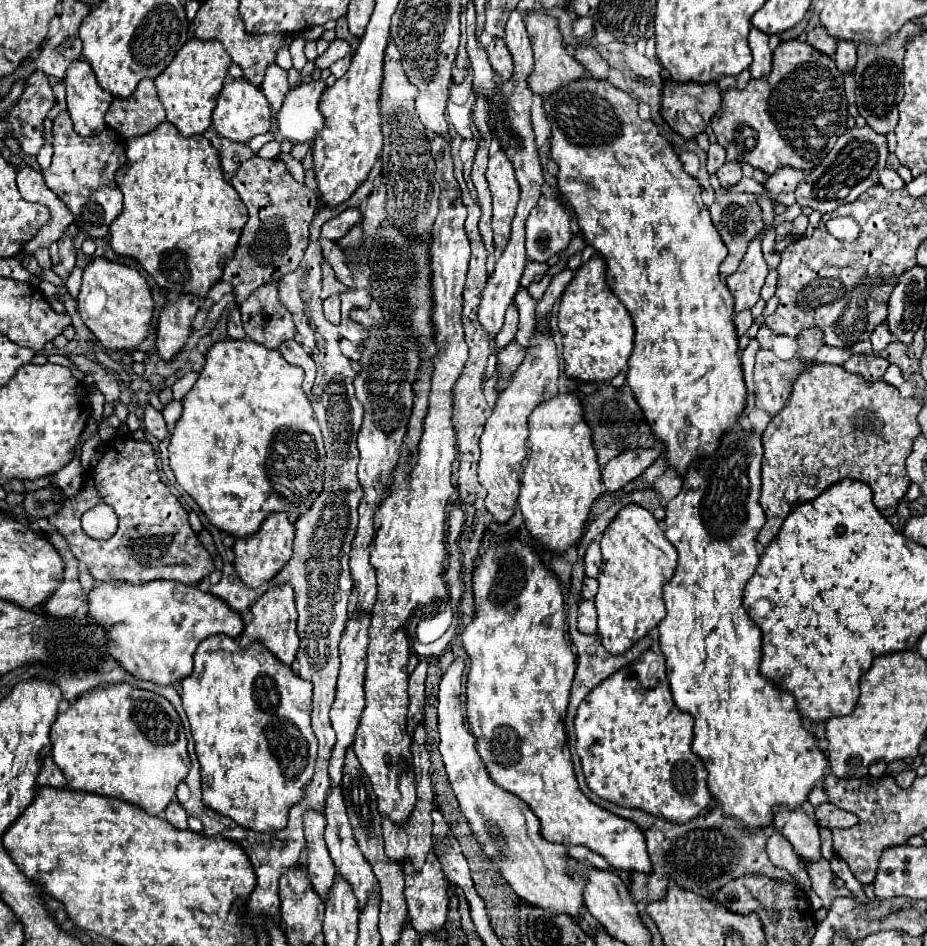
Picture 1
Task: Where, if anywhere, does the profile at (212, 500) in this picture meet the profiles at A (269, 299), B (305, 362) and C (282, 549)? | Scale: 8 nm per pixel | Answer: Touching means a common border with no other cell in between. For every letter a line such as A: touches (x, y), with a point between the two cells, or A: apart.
A: touches (261, 345)
B: touches (296, 365)
C: touches (262, 524)

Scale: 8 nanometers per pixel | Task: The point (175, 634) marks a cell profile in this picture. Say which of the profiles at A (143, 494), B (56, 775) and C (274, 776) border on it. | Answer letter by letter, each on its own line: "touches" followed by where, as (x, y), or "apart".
A: touches (146, 582)
B: apart
C: touches (196, 649)

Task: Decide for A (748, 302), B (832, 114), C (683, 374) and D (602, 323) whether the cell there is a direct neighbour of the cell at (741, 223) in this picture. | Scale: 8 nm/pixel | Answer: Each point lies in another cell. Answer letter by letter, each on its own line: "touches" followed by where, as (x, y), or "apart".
A: touches (743, 255)
B: apart
C: touches (721, 240)
D: apart

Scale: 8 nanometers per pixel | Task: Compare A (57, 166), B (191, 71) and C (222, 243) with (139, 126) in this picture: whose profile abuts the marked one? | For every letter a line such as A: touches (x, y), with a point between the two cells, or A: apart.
A: touches (117, 132)
B: touches (160, 100)
C: touches (146, 132)

